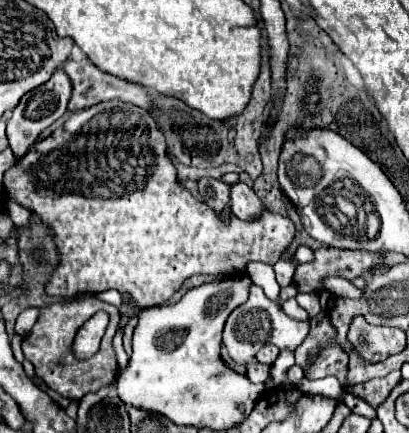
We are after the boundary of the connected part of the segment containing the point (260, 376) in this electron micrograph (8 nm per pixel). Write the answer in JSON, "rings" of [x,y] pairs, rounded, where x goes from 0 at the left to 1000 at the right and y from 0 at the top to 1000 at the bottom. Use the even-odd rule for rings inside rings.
{"rings":[[[619,838],[619,843],[609,843],[604,871],[609,871],[609,880],[619,880],[619,885],[648,885],[648,880],[658,875],[658,843],[643,843],[643,838]]]}

